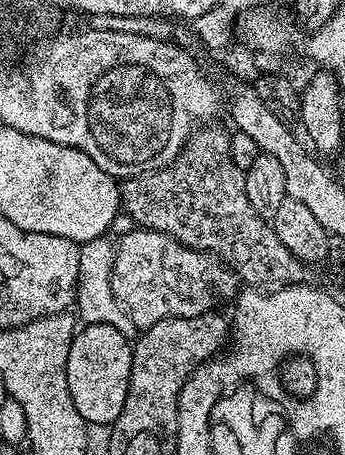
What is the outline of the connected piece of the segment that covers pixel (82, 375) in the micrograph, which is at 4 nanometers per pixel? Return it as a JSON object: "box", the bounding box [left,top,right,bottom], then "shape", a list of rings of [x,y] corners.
{"box":[66,323,134,426],"shape":[[[98,323],[84,324],[72,339],[67,357],[66,375],[71,393],[71,399],[79,411],[82,419],[90,426],[112,426],[122,412],[123,404],[129,392],[130,377],[133,369],[134,346],[129,343],[126,332],[111,325],[99,325]]]}

